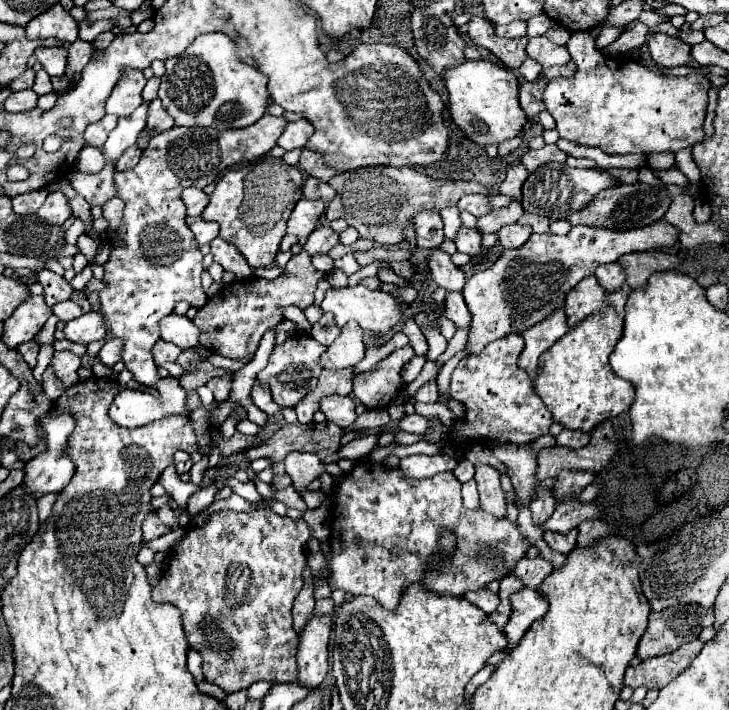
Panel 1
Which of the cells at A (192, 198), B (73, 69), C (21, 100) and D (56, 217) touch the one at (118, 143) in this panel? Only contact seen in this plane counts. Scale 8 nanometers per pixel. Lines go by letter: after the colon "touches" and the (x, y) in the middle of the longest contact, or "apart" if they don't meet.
A: apart
B: apart
C: apart
D: apart

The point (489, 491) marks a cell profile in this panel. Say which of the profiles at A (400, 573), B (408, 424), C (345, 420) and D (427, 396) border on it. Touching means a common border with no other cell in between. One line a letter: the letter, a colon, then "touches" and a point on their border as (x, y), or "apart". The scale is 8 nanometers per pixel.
A: touches (491, 514)
B: apart
C: apart
D: apart

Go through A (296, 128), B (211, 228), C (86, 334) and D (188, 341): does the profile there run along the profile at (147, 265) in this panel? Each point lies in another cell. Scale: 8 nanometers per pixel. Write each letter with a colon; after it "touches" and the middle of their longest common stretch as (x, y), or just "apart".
A: touches (281, 133)
B: touches (191, 230)
C: touches (105, 322)
D: touches (160, 323)

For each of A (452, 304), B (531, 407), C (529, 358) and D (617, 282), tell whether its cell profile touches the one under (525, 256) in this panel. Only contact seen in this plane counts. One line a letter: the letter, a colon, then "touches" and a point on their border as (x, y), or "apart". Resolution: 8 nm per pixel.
A: touches (468, 308)
B: touches (496, 339)
C: touches (541, 320)
D: touches (604, 263)

